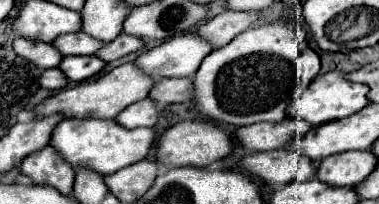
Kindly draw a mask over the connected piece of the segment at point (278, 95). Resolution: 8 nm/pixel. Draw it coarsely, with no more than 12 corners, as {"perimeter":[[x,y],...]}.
{"perimeter":[[287,21],[247,29],[193,75],[197,109],[283,121],[321,59]]}

